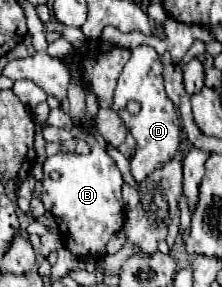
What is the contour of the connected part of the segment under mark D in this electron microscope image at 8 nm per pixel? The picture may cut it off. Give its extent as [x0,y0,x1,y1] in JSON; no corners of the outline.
[112,45,180,181]

